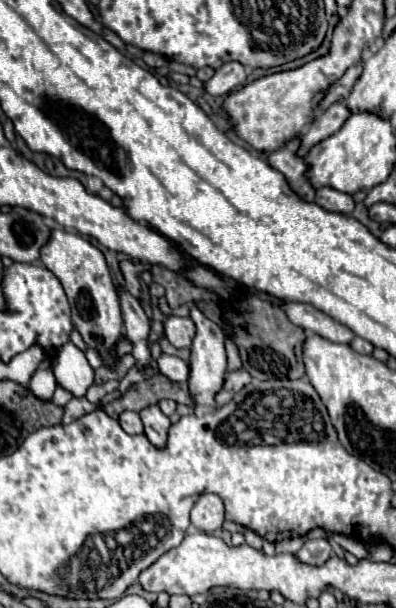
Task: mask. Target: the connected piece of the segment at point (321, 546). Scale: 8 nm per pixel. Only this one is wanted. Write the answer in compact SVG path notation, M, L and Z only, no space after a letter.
M308 540L296 556L308 566L324 566L324 562L332 556L332 548L328 540Z

